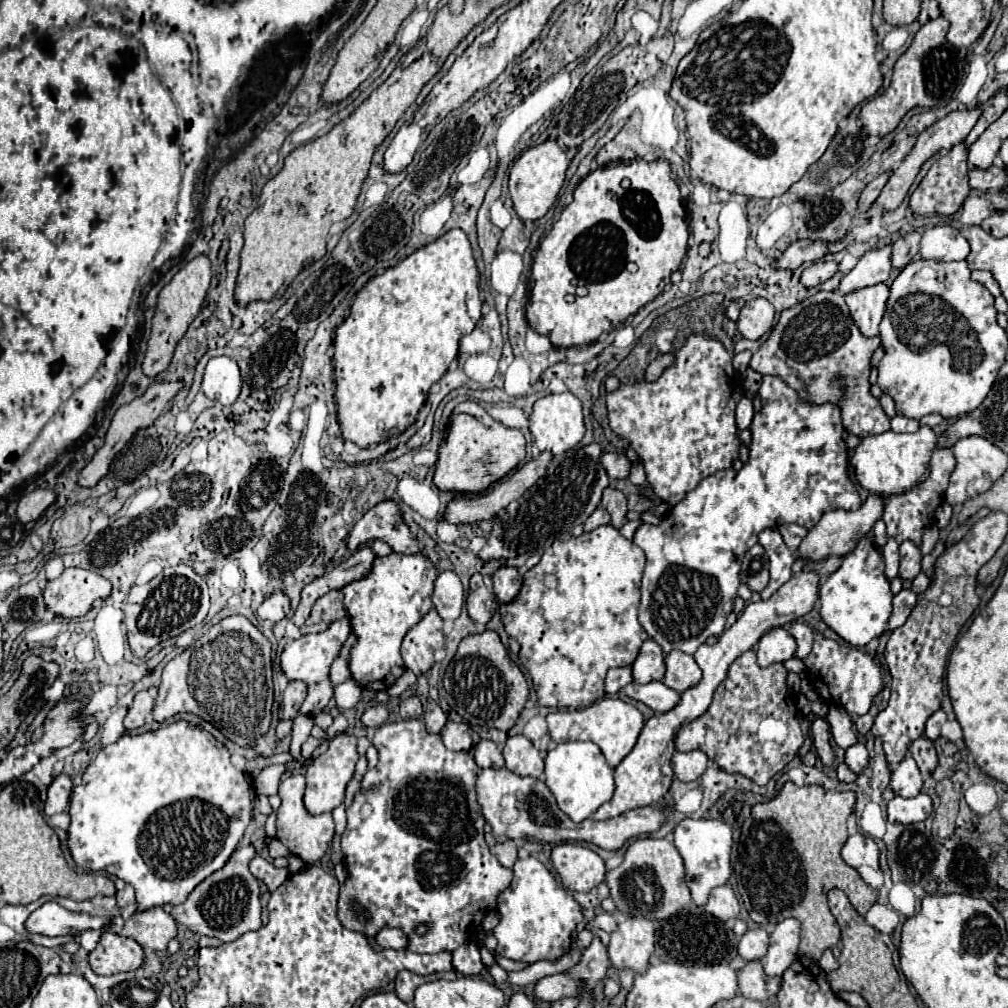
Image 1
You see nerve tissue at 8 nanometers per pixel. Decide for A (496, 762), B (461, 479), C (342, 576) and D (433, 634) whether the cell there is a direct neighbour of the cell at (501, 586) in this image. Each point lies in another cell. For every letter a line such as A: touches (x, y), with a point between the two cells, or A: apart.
A: apart
B: apart
C: apart
D: apart

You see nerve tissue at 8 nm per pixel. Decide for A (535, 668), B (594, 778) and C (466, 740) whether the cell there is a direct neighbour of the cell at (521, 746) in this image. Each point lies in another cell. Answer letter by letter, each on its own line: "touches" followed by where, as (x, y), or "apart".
A: apart
B: touches (543, 766)
C: apart

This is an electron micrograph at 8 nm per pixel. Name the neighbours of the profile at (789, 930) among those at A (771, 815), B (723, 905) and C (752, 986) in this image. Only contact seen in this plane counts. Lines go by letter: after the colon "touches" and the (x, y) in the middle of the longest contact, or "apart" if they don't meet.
A: touches (800, 930)
B: apart
C: touches (766, 973)

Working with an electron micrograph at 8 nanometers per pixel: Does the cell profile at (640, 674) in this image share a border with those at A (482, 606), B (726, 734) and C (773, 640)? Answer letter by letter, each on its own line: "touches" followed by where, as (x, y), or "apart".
A: apart
B: apart
C: apart

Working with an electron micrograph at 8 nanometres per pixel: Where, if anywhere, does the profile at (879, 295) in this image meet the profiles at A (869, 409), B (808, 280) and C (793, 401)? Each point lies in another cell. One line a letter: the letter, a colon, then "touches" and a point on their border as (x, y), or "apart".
A: touches (854, 321)
B: apart
C: apart

